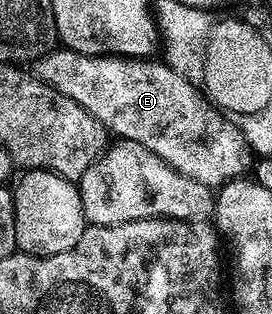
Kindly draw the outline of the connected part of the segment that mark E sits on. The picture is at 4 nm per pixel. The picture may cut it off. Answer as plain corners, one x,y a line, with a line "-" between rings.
58,47
53,53
33,62
32,73
48,87
60,91
60,95
80,103
80,107
91,113
107,131
113,136
115,133
115,138
140,143
140,147
152,151
157,157
164,159
164,163
200,183
221,187
228,181
245,178
249,174
246,172
249,169
251,172
256,161
246,136
235,127
227,114
212,107
210,98
189,76
178,72
169,64
160,65
153,61
127,59
121,55
77,53
74,49

